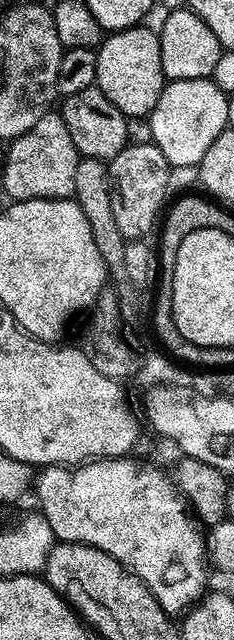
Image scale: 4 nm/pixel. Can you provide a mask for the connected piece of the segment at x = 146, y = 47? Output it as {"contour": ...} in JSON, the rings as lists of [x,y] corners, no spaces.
{"contour":[[[134,26],[110,31],[96,49],[97,83],[95,86],[103,94],[107,94],[109,101],[119,106],[119,110],[127,118],[131,116],[148,117],[150,112],[155,110],[155,104],[159,96],[163,94],[167,83],[163,74],[163,58],[159,54],[159,35],[154,29],[152,32],[151,29],[145,27]]]}

